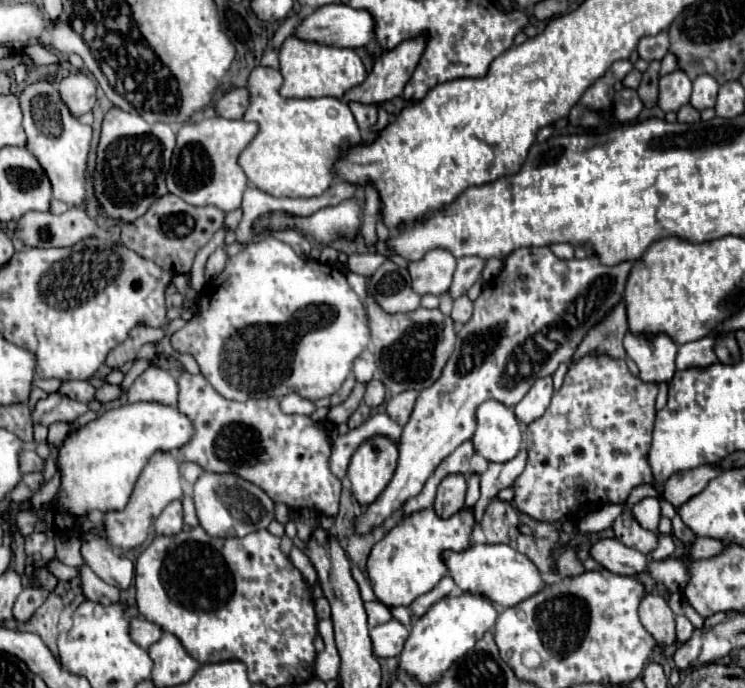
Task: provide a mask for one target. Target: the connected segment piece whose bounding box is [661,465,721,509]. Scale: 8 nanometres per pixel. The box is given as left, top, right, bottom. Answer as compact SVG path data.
M717 465L711 467L697 467L697 469L689 469L689 471L679 471L675 475L671 475L661 489L661 499L669 501L675 509L679 509L683 503L687 503L691 497L695 497L697 493L701 493L705 489L705 485L717 477L721 473L721 469Z

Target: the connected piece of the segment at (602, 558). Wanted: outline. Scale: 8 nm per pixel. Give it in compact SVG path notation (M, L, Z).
M599 539L589 549L591 557L615 575L637 575L645 571L647 557L617 539Z

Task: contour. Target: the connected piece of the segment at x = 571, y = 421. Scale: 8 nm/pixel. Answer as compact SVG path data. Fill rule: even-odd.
M583 359L583 363L575 363L575 367L569 365L563 387L553 395L545 415L525 427L529 459L525 471L513 483L513 507L519 507L519 511L533 519L555 523L565 521L569 511L573 515L585 515L585 501L589 509L605 503L625 503L633 487L653 483L647 453L655 421L655 397L657 385L643 383L627 369L623 359Z

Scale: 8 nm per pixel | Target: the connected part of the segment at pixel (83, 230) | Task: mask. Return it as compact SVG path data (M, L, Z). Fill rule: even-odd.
M69 209L61 215L53 213L25 213L15 227L15 239L23 241L25 247L73 247L75 243L95 237L99 231L95 219L91 219L83 209Z

